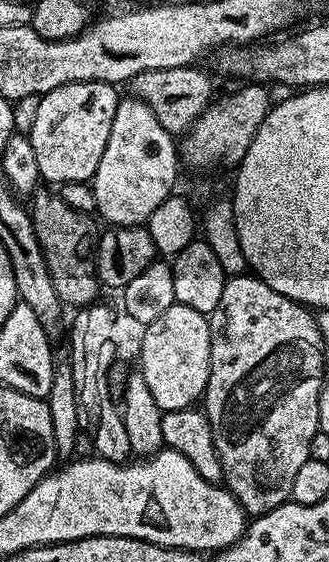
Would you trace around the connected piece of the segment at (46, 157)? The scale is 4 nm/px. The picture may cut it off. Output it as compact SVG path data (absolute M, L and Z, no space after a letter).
M72 82L41 95L39 113L28 135L46 183L89 182L92 179L95 168L99 168L103 148L107 148L107 136L111 136L111 120L115 120L119 101L117 90L116 85L108 82Z

